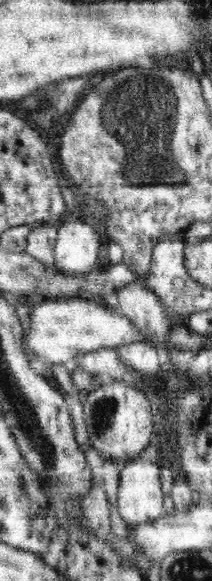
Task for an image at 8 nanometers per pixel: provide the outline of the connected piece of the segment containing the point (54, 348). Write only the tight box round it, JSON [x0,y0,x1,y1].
[24,297,154,367]

